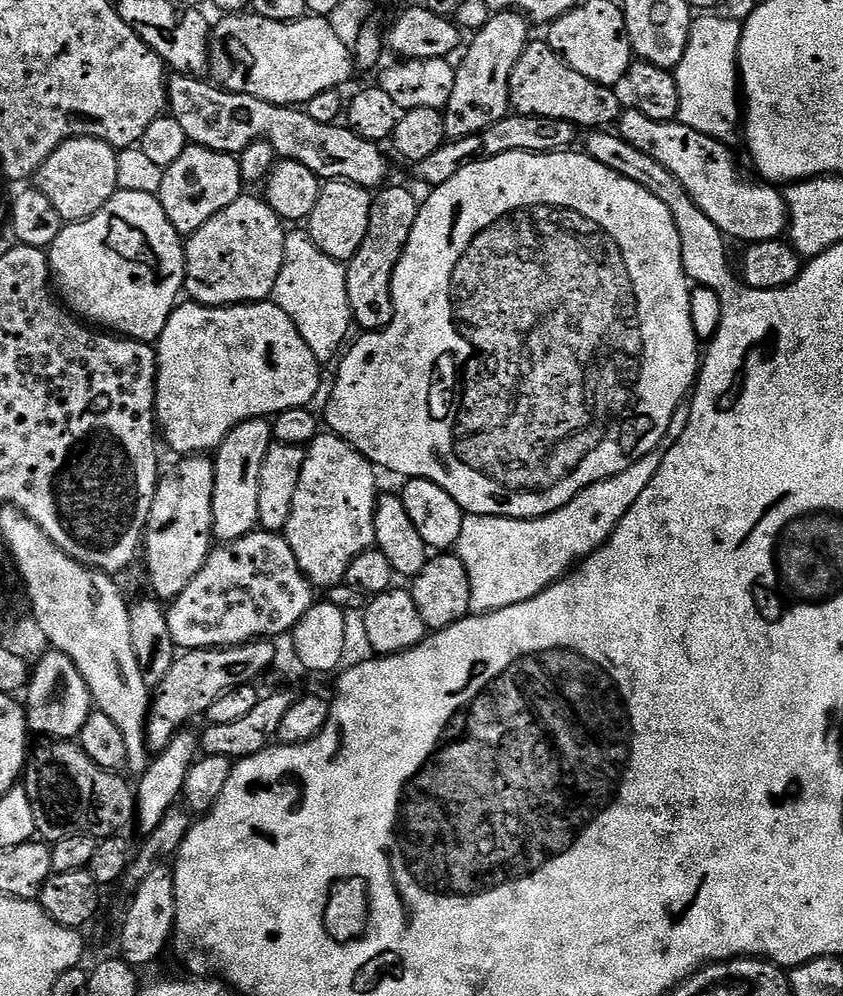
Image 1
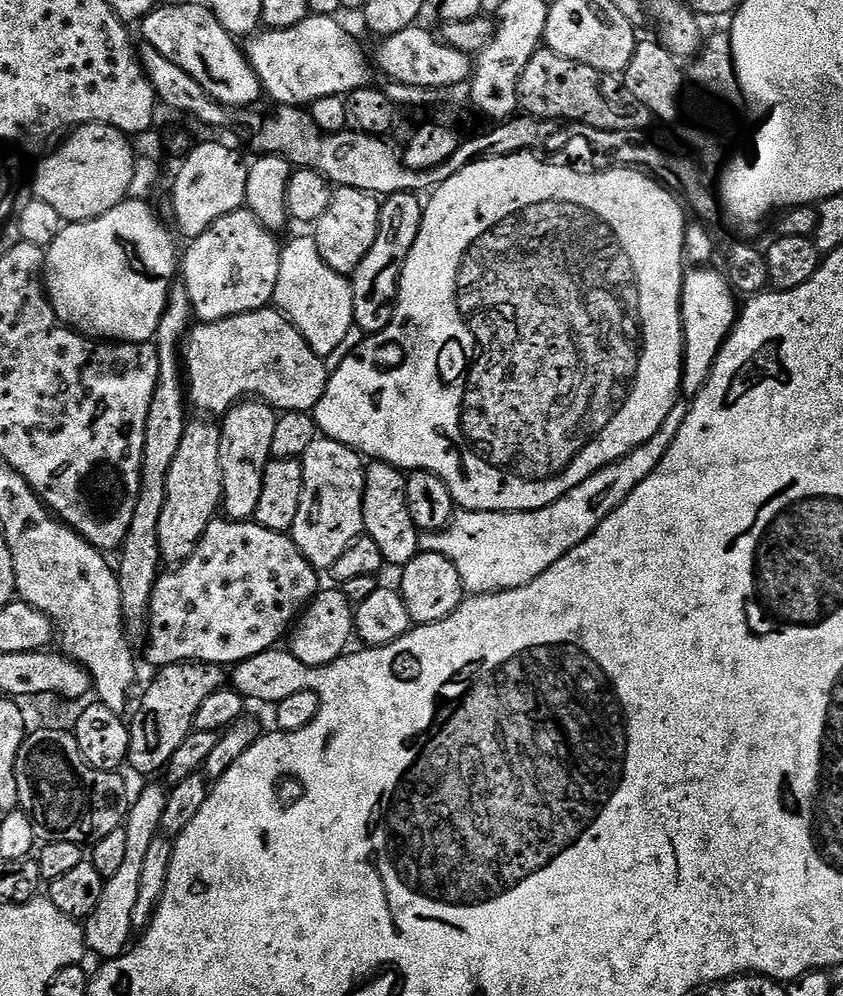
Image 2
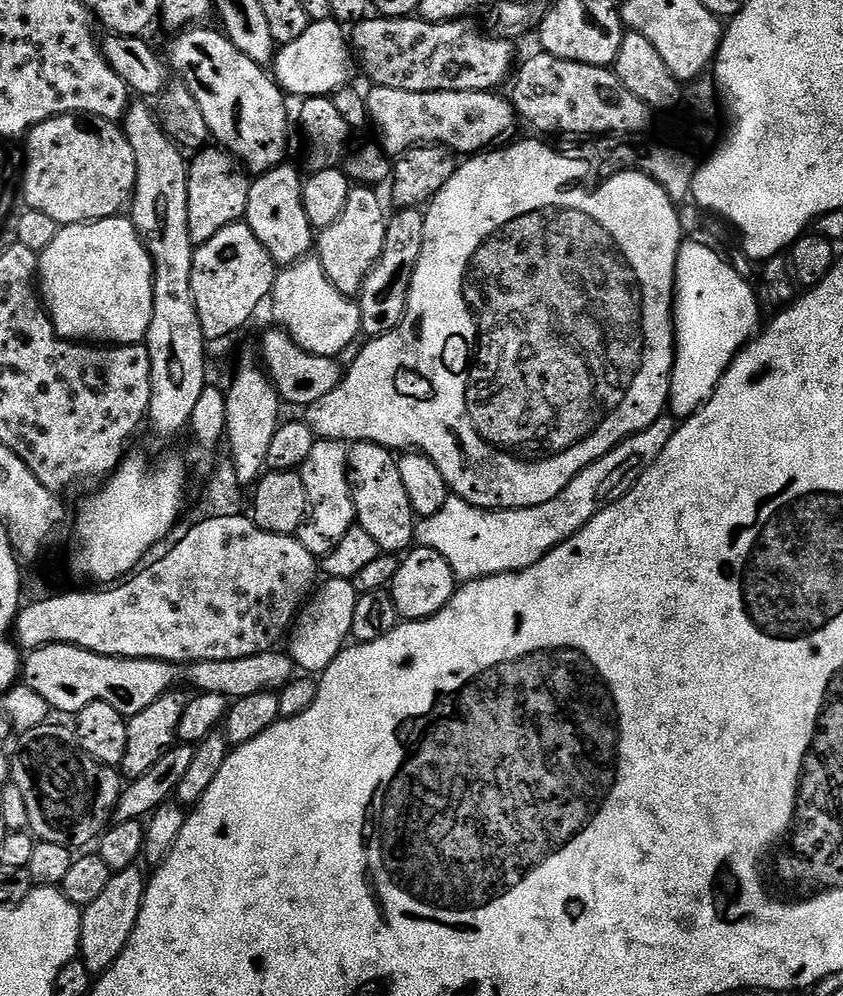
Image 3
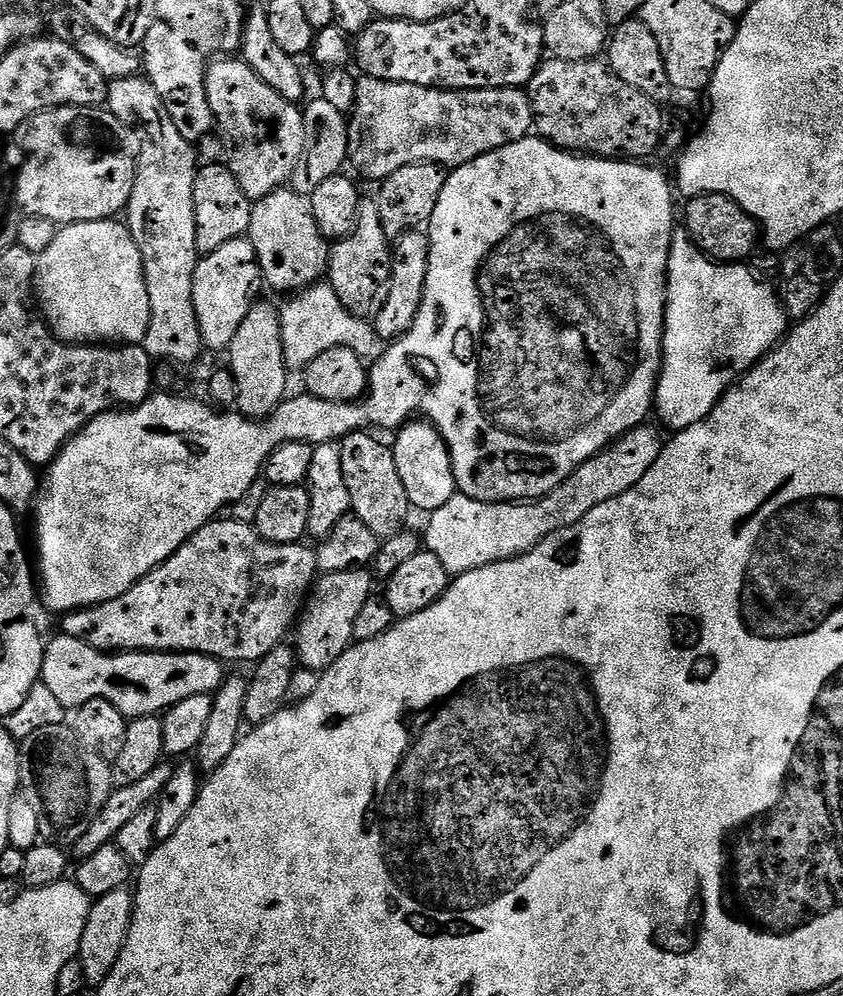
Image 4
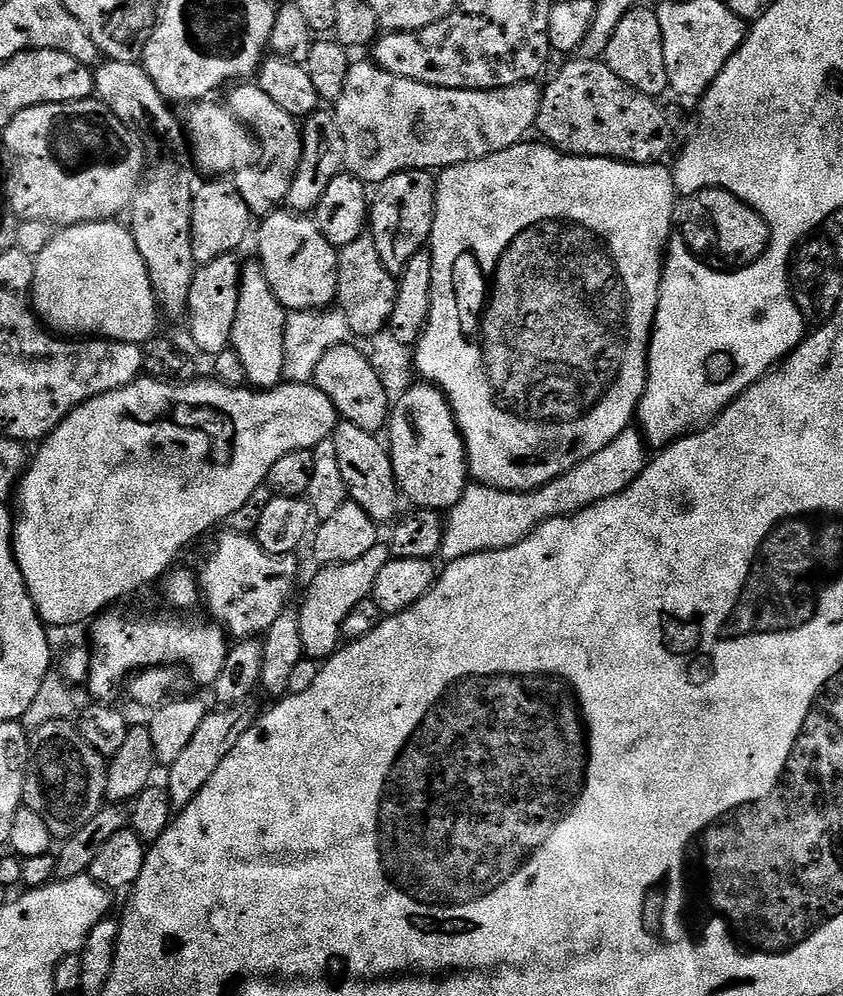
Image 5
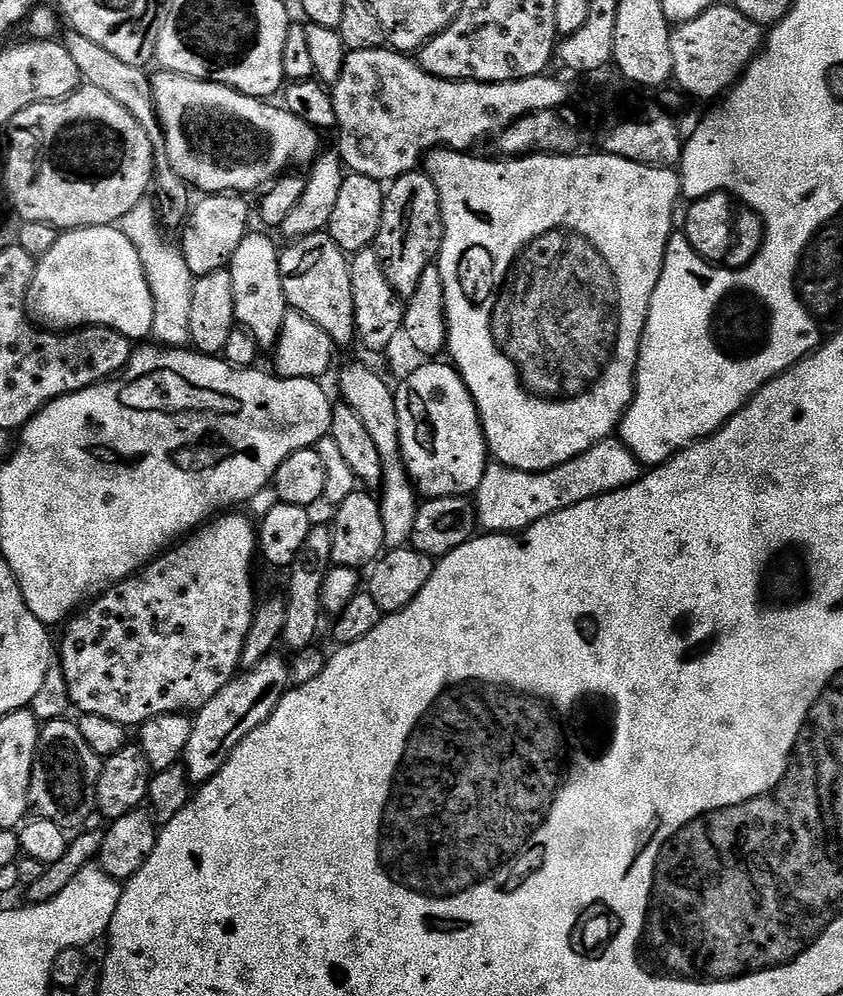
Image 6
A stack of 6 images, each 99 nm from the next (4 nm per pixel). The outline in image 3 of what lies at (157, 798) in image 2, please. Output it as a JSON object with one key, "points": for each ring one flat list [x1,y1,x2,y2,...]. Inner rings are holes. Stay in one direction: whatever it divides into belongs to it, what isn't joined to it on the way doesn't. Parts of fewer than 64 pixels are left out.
{"points":[[135,867,115,873,110,878,106,891,95,902,90,902,88,908,83,909,80,918,80,950,78,956,94,974,103,974,110,966,114,966,114,962,120,957,122,950,126,950,126,942,130,942,130,934,134,934,138,914,142,910,146,883,145,873,142,874,140,871,139,867]]}

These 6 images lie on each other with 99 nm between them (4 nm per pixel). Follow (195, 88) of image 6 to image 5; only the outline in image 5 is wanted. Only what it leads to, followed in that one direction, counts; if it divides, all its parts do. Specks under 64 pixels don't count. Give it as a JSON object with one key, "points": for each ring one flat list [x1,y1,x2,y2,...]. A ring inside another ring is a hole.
{"points":[[196,102,187,109,186,140,190,145,194,164,212,178,220,178,225,174,235,173,241,168,247,168,258,156,258,141,249,131,247,125,223,103]]}

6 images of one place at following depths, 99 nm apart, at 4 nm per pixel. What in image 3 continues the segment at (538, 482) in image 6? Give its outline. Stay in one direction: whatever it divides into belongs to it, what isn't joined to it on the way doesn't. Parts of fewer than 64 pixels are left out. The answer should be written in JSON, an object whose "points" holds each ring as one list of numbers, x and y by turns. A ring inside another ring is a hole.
{"points":[[671,414,659,416,653,424,646,426,646,430,627,436,614,450,583,468,558,498,550,498,550,502,542,502,542,506,489,510,475,508,460,496,449,495,438,514,423,517,417,523,415,543,421,548,438,550,438,554,450,562,450,570,454,570,460,582,526,570,554,550,554,546,578,534,594,514,626,495,638,478,654,466,658,454,666,450,666,442,674,438,677,427,677,417]]}

